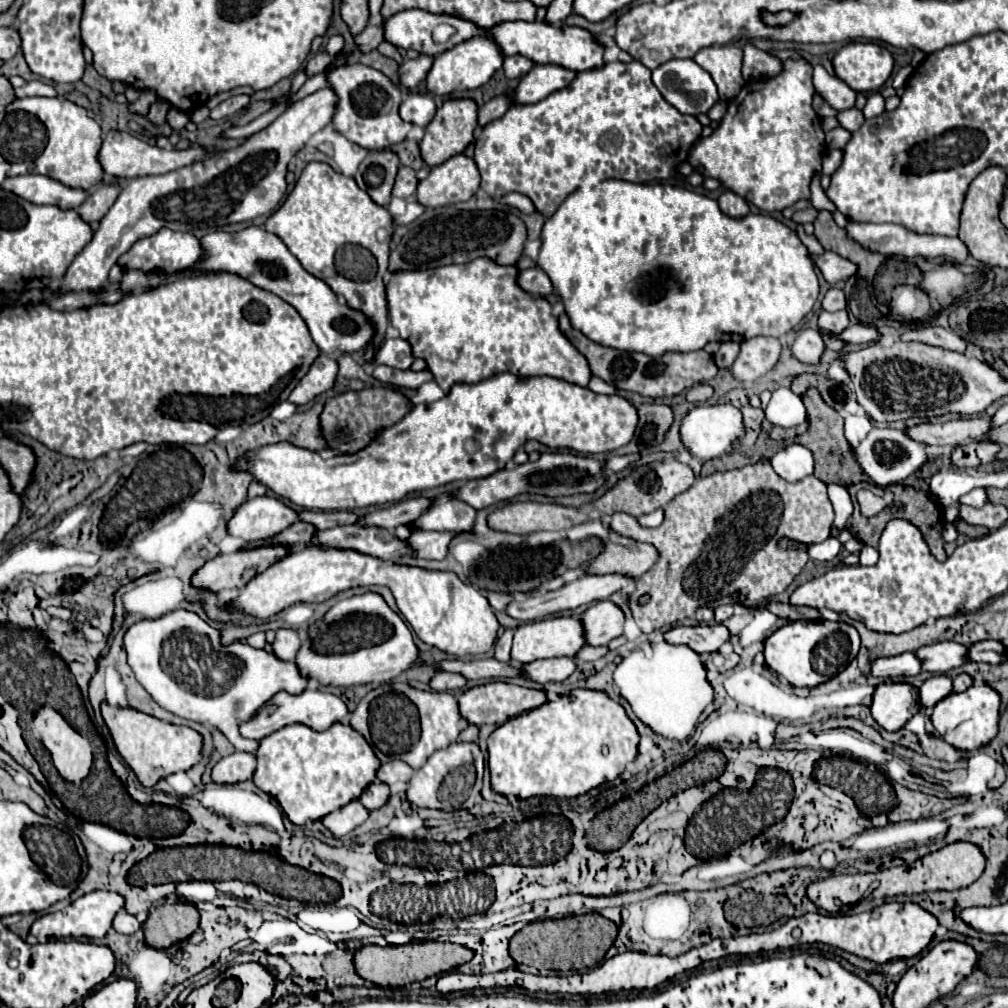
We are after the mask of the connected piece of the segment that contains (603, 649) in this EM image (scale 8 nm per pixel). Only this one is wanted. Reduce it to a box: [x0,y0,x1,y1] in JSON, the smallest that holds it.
[578,646,608,660]

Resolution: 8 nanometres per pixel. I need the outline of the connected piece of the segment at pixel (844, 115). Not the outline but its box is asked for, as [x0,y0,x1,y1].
[838,108,864,132]

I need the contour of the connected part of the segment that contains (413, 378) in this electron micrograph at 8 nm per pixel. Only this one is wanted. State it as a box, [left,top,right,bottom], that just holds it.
[372,366,434,390]

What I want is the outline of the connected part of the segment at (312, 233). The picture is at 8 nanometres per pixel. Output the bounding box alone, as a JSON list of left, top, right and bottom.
[264,162,392,364]

